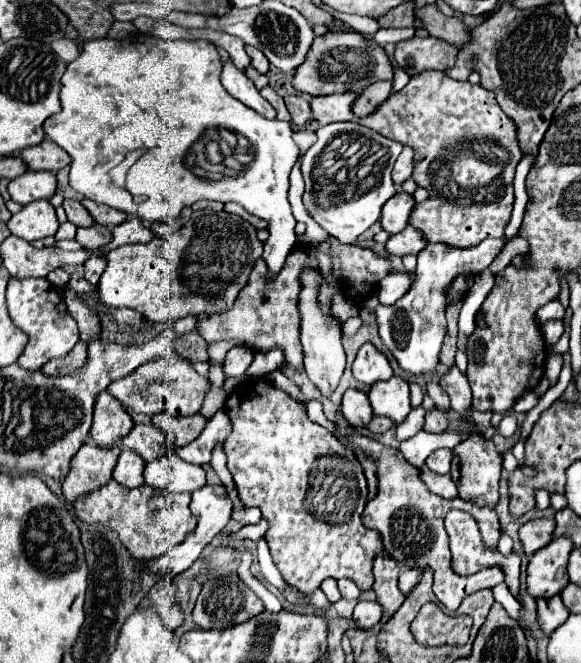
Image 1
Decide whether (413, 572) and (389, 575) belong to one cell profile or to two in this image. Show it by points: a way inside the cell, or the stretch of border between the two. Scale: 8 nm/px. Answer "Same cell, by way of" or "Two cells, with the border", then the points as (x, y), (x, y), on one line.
Two cells, with the border (403, 568), (401, 574), (399, 575), (399, 587), (406, 596)

